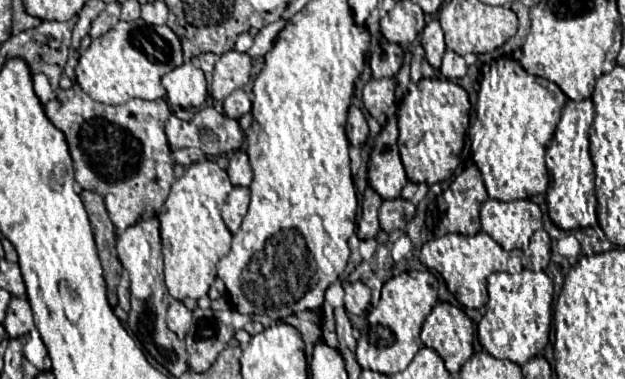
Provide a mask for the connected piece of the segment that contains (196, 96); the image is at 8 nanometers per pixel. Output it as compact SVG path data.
M190 62L178 66L162 78L168 102L180 108L200 108L208 96L204 72Z

